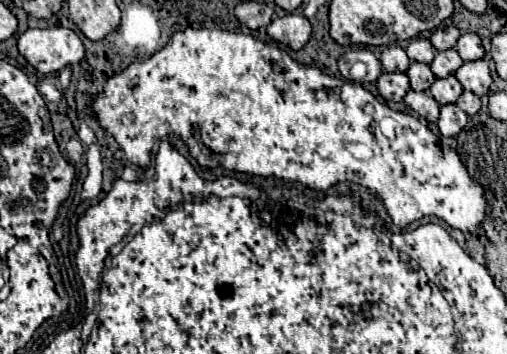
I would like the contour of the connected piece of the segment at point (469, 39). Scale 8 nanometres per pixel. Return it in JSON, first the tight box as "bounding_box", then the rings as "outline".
{"bounding_box":[456,33,484,61],"outline":[[[464,33],[456,43],[456,51],[464,61],[478,61],[484,57],[484,47],[480,43],[480,37],[474,33]]]}

